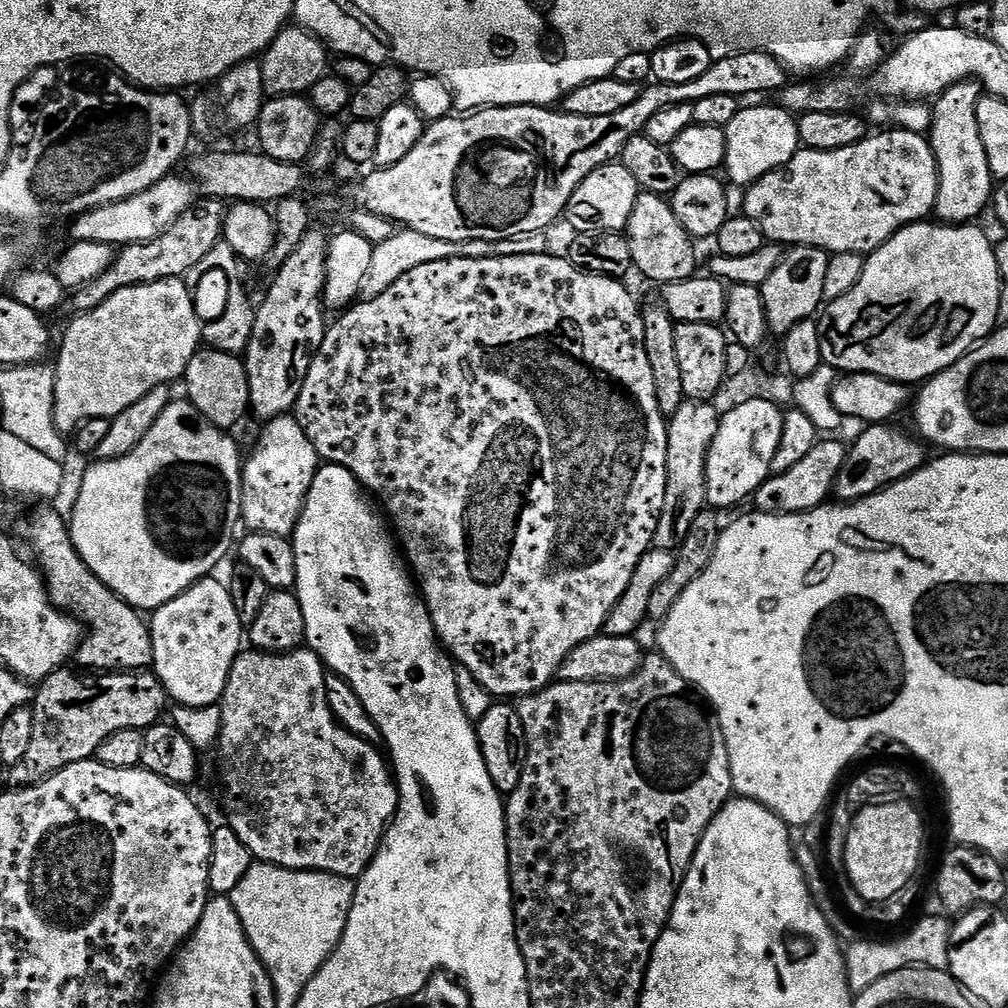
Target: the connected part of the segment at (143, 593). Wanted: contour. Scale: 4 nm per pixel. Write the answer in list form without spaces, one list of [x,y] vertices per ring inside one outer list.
[[[181,398],[166,406],[150,428],[150,434],[138,442],[138,446],[130,454],[113,460],[96,460],[89,463],[86,470],[85,482],[82,483],[82,492],[78,497],[77,505],[74,506],[70,521],[70,531],[78,554],[86,562],[86,566],[99,580],[110,590],[118,593],[128,604],[137,610],[155,610],[161,608],[166,602],[178,598],[192,584],[199,580],[211,577],[212,572],[228,556],[228,551],[233,551],[236,536],[236,524],[241,523],[240,507],[242,506],[242,486],[244,485],[244,465],[240,448],[232,436],[227,436],[220,428],[215,428],[213,421],[203,416],[195,406],[187,399]]]

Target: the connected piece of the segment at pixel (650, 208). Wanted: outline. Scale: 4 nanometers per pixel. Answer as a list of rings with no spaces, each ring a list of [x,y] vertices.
[[[641,191],[634,202],[634,214],[630,214],[626,239],[630,246],[633,269],[637,273],[640,271],[646,279],[653,280],[656,286],[677,284],[697,275],[694,246],[696,244],[675,217],[671,203],[665,197],[653,192]]]

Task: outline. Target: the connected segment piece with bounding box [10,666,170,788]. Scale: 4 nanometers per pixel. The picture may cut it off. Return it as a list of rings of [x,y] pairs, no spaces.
[[[65,666],[58,672],[52,672],[45,680],[39,681],[34,692],[34,738],[30,741],[26,758],[22,762],[11,765],[12,784],[18,788],[28,788],[32,784],[41,784],[47,776],[70,766],[74,762],[82,762],[95,757],[98,746],[110,738],[110,734],[118,734],[118,730],[147,730],[154,724],[161,723],[160,716],[169,707],[168,691],[152,670],[108,670],[103,674],[81,674],[71,672]]]

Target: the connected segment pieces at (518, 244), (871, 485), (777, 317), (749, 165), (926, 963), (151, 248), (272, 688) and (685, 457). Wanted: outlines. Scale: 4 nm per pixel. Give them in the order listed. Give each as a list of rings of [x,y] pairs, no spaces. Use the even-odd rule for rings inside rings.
[[[397,230],[389,240],[375,245],[372,250],[372,269],[364,279],[363,299],[373,300],[378,298],[402,274],[414,270],[414,266],[422,266],[426,262],[438,262],[439,260],[449,260],[450,258],[490,258],[491,256],[513,256],[514,254],[538,254],[548,252],[547,235],[544,232],[534,234],[518,234],[518,238],[510,238],[502,242],[482,242],[481,240],[471,240],[465,244],[458,242],[446,242],[442,238],[429,238],[427,234],[418,234],[411,230]]]
[[[873,423],[865,427],[865,432],[848,448],[848,457],[844,459],[844,468],[838,474],[834,496],[837,501],[851,502],[861,500],[883,488],[889,488],[894,482],[914,474],[924,467],[925,445],[911,431],[891,428],[891,423]]]
[[[792,246],[783,253],[778,270],[774,270],[774,274],[770,274],[770,278],[766,278],[760,288],[764,299],[764,313],[768,319],[768,331],[773,337],[782,338],[794,326],[798,326],[798,322],[811,320],[821,311],[825,303],[828,258],[829,253],[821,248]]]
[[[775,103],[772,104],[760,104],[757,108],[741,107],[740,112],[734,114],[732,121],[723,129],[726,152],[722,172],[736,184],[747,186],[758,182],[766,174],[790,162],[790,158],[801,151],[797,117]]]
[[[943,915],[940,916],[928,916],[925,920],[918,921],[905,936],[900,936],[897,940],[857,938],[851,941],[844,952],[844,965],[848,975],[848,985],[853,994],[864,992],[870,986],[874,986],[878,978],[886,978],[886,974],[894,974],[898,970],[907,968],[947,969],[952,929],[949,921]]]
[[[204,198],[187,208],[158,238],[150,242],[123,245],[117,251],[116,259],[101,276],[71,293],[70,304],[72,300],[73,313],[94,311],[98,306],[102,306],[102,302],[106,302],[106,298],[110,298],[123,288],[159,280],[184,278],[187,277],[187,272],[195,273],[202,258],[217,251],[221,243],[224,235],[225,211],[225,201]]]
[[[301,646],[301,647],[298,647],[298,648],[296,648],[296,649],[294,649],[294,651],[292,651],[292,652],[262,652],[262,651],[259,651],[259,650],[244,650],[244,651],[241,651],[241,653],[240,653],[240,655],[239,655],[239,656],[237,656],[237,657],[236,657],[236,661],[235,661],[235,662],[234,662],[234,666],[233,666],[233,667],[232,667],[232,669],[231,669],[231,670],[230,670],[230,678],[229,678],[229,679],[228,679],[228,681],[227,681],[227,682],[226,682],[226,690],[225,690],[225,691],[224,691],[224,696],[223,696],[223,698],[222,698],[222,699],[220,699],[220,702],[219,702],[219,705],[220,705],[220,709],[221,709],[221,710],[222,710],[222,730],[221,730],[221,731],[220,731],[220,739],[219,739],[219,741],[218,741],[218,753],[219,753],[219,752],[220,752],[220,784],[221,784],[221,786],[222,786],[222,787],[224,787],[224,816],[225,816],[225,818],[226,818],[226,819],[228,819],[228,820],[225,820],[225,821],[226,821],[226,824],[227,824],[227,827],[229,827],[229,828],[232,828],[232,829],[233,829],[233,830],[234,830],[234,834],[238,834],[238,838],[242,838],[242,843],[243,843],[243,844],[245,844],[245,845],[246,845],[246,850],[250,850],[250,854],[251,854],[251,855],[252,855],[252,856],[253,856],[253,858],[255,858],[255,859],[256,859],[256,860],[257,860],[257,861],[259,861],[259,863],[261,863],[261,864],[273,864],[273,865],[274,865],[274,866],[278,866],[278,867],[279,867],[279,868],[289,868],[289,869],[290,869],[290,870],[298,870],[298,871],[299,871],[299,872],[329,872],[329,873],[330,873],[330,874],[334,874],[334,875],[335,875],[335,876],[341,876],[341,877],[342,877],[342,878],[346,878],[346,879],[347,879],[347,880],[351,880],[351,881],[355,881],[355,880],[356,880],[356,879],[357,879],[357,878],[358,878],[358,877],[360,877],[360,875],[362,875],[362,874],[363,874],[363,873],[364,873],[364,872],[365,872],[365,871],[366,871],[366,869],[368,869],[368,867],[369,867],[369,866],[370,866],[370,862],[371,862],[371,861],[372,861],[372,859],[373,859],[373,858],[375,858],[375,857],[376,857],[376,851],[378,851],[378,850],[379,850],[379,849],[380,849],[380,843],[381,843],[381,842],[382,842],[382,838],[383,838],[383,837],[384,837],[384,831],[386,831],[386,830],[387,830],[387,828],[388,828],[388,826],[389,826],[389,824],[391,824],[391,823],[392,823],[392,819],[394,819],[394,817],[395,817],[395,816],[396,816],[396,811],[397,811],[397,810],[398,810],[398,806],[399,806],[399,805],[400,805],[400,794],[399,794],[399,791],[398,791],[398,789],[397,789],[397,787],[396,787],[396,781],[395,781],[395,779],[394,779],[394,776],[393,776],[393,773],[392,773],[392,772],[391,772],[391,771],[390,771],[390,768],[389,768],[389,765],[388,765],[388,764],[387,764],[387,763],[386,763],[386,760],[385,760],[385,757],[384,757],[384,756],[383,756],[383,755],[382,755],[382,752],[381,752],[381,756],[382,756],[382,757],[380,757],[380,752],[379,752],[379,750],[378,750],[378,749],[376,749],[376,747],[377,747],[377,745],[376,745],[376,744],[375,744],[375,743],[373,743],[373,741],[370,741],[370,740],[363,740],[363,739],[362,739],[362,737],[361,737],[361,736],[355,736],[355,735],[354,735],[354,734],[353,734],[353,732],[351,732],[351,730],[349,730],[349,728],[343,728],[343,727],[342,727],[342,725],[340,725],[340,724],[339,724],[339,722],[338,722],[338,721],[337,721],[337,720],[336,720],[336,716],[335,716],[335,715],[334,715],[334,713],[333,713],[333,712],[332,712],[332,711],[331,711],[331,710],[330,710],[330,702],[329,702],[329,701],[328,701],[328,699],[327,699],[327,698],[326,698],[326,669],[325,669],[325,666],[324,666],[324,661],[323,661],[323,660],[321,660],[321,659],[320,659],[320,655],[319,655],[319,654],[317,654],[317,653],[316,653],[316,652],[313,652],[313,651],[312,651],[312,649],[311,649],[311,648],[309,648],[309,647],[307,647],[307,646]]]
[[[685,402],[671,413],[668,420],[668,481],[666,482],[666,502],[658,522],[658,530],[652,539],[653,545],[667,552],[678,550],[682,542],[686,542],[686,534],[690,534],[690,526],[694,526],[694,518],[705,511],[708,504],[706,494],[706,458],[710,446],[714,442],[714,434],[718,434],[721,413],[716,412],[717,405],[712,402]]]

